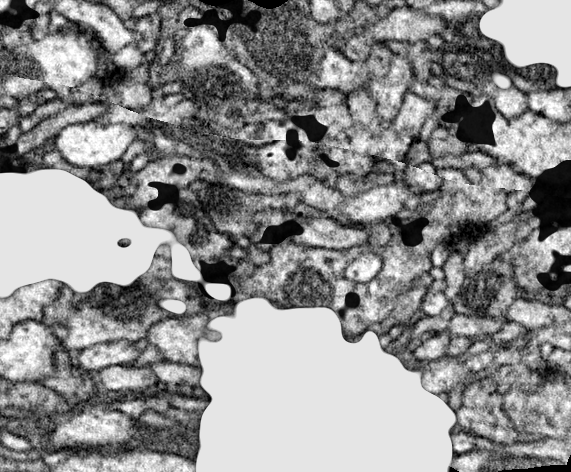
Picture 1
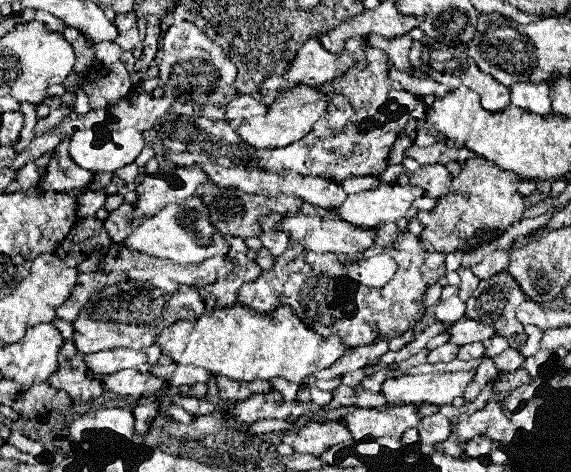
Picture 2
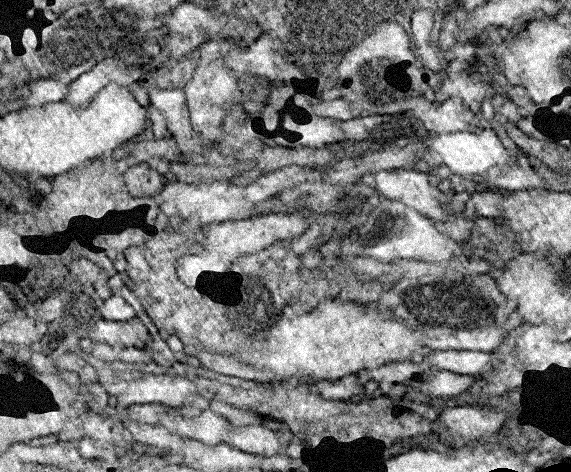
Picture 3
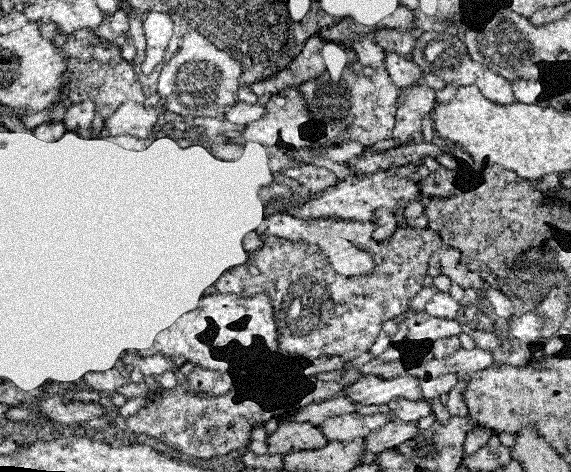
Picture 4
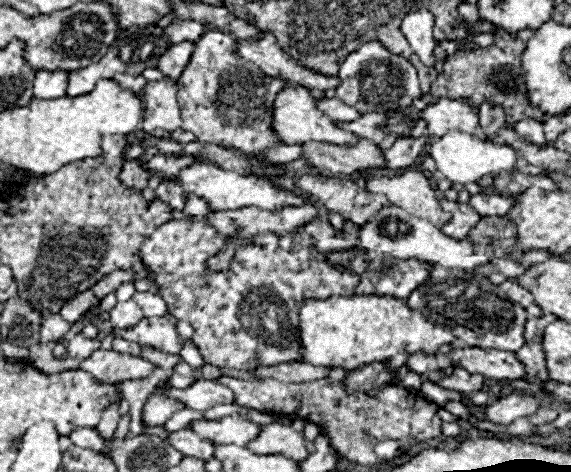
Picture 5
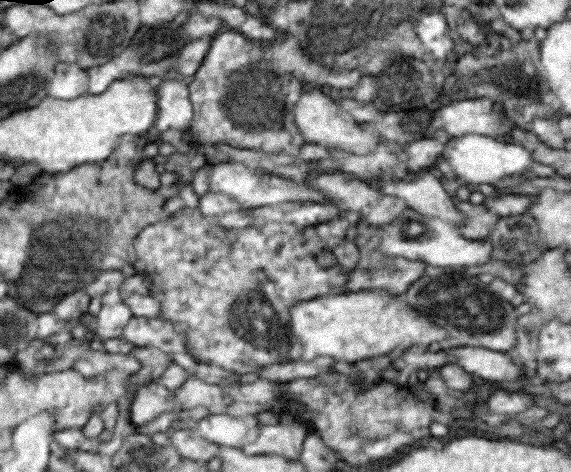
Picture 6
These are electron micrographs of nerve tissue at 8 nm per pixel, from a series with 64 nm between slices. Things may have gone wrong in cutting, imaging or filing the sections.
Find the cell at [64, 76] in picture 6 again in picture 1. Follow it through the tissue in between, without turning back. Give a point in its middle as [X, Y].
[561, 105]

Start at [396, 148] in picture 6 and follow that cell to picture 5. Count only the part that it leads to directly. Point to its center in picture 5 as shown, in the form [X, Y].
[340, 161]

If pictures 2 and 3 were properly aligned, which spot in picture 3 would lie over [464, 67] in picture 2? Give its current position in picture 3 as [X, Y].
[106, 67]

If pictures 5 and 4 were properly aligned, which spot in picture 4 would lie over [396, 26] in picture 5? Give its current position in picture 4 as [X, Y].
[176, 31]

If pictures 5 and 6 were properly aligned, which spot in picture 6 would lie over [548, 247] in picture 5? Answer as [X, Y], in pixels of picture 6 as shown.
[560, 248]

